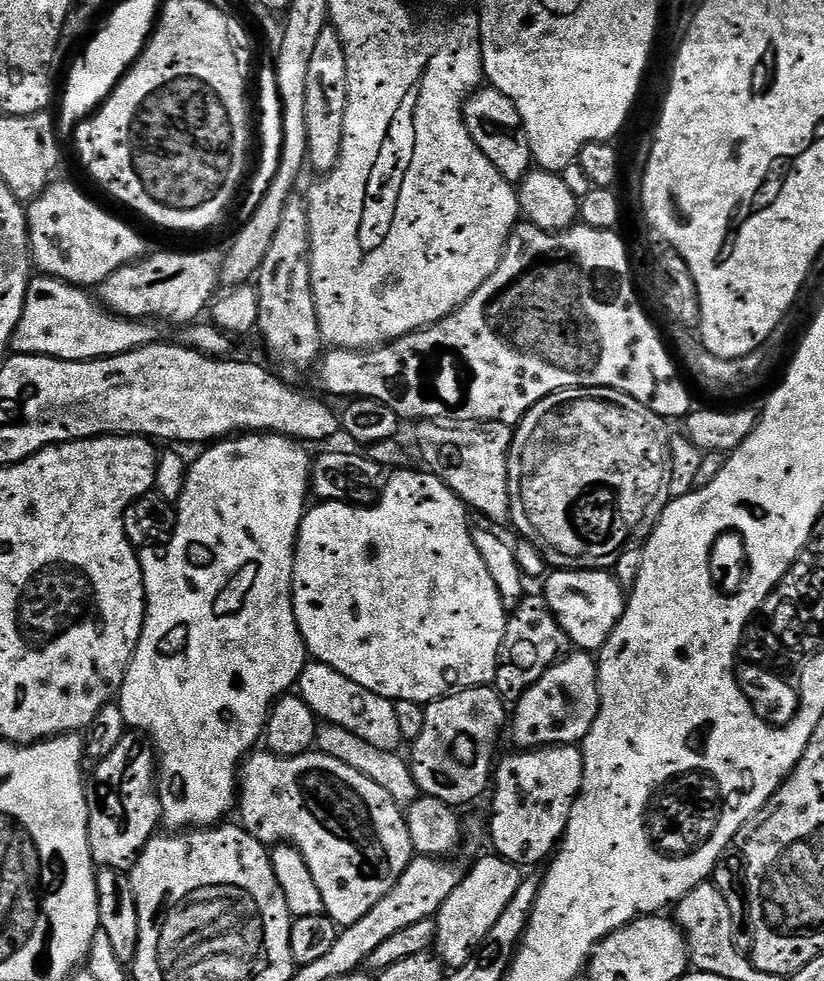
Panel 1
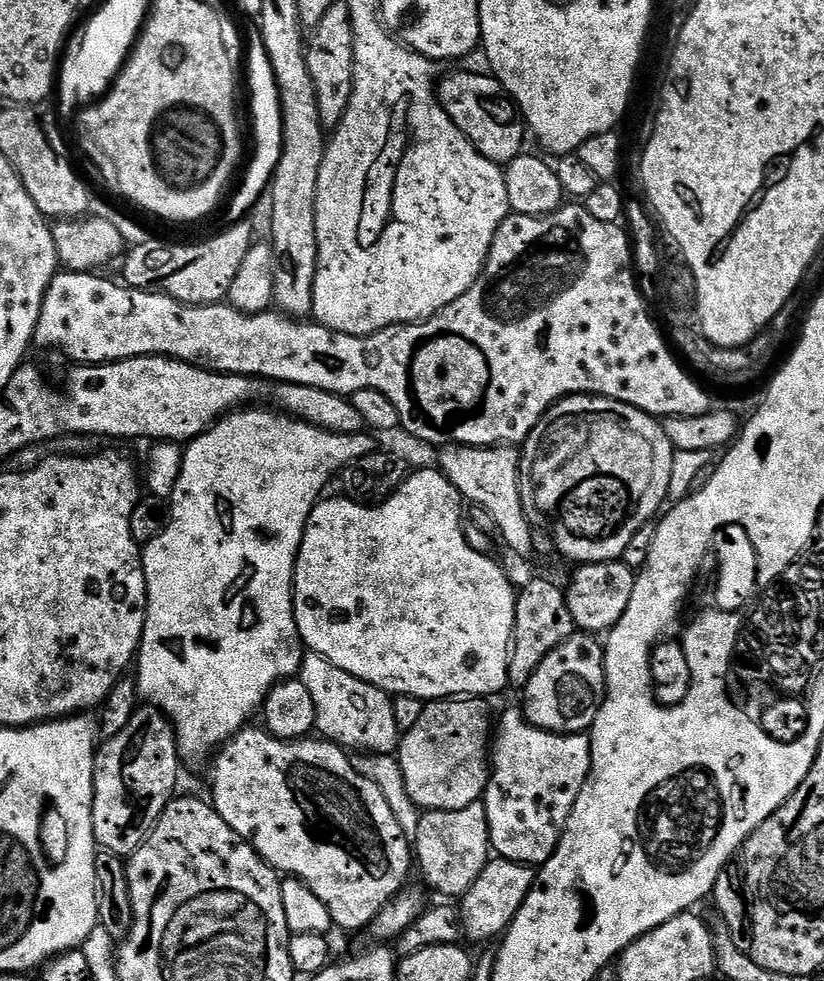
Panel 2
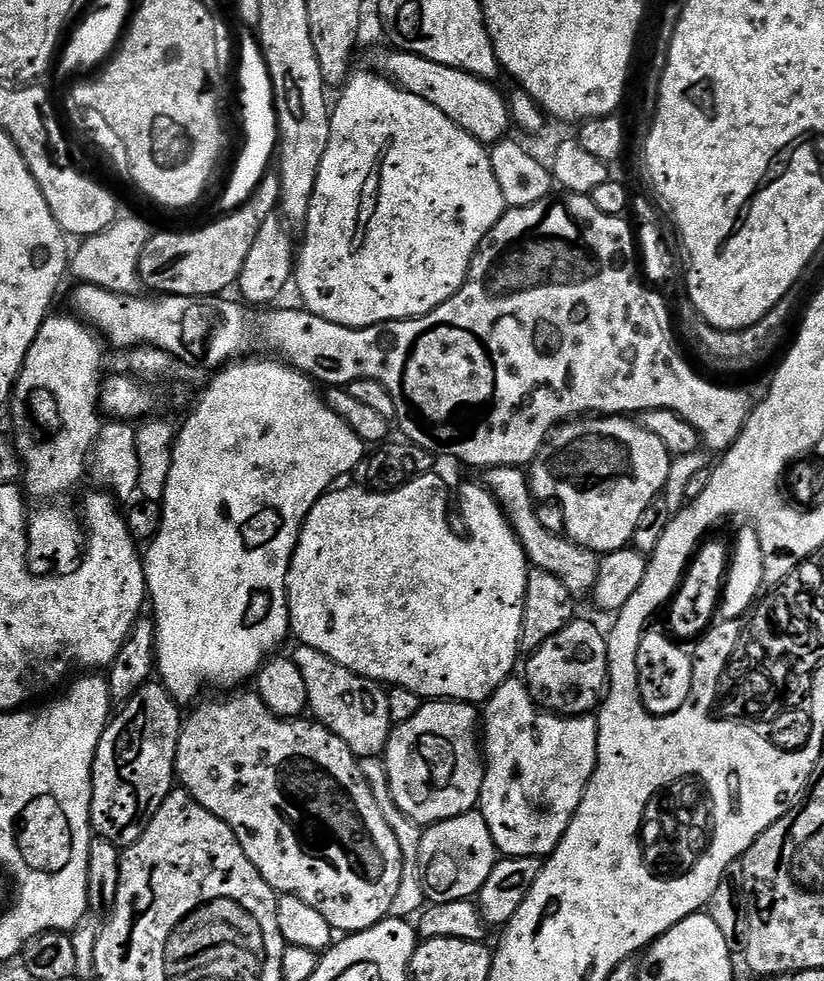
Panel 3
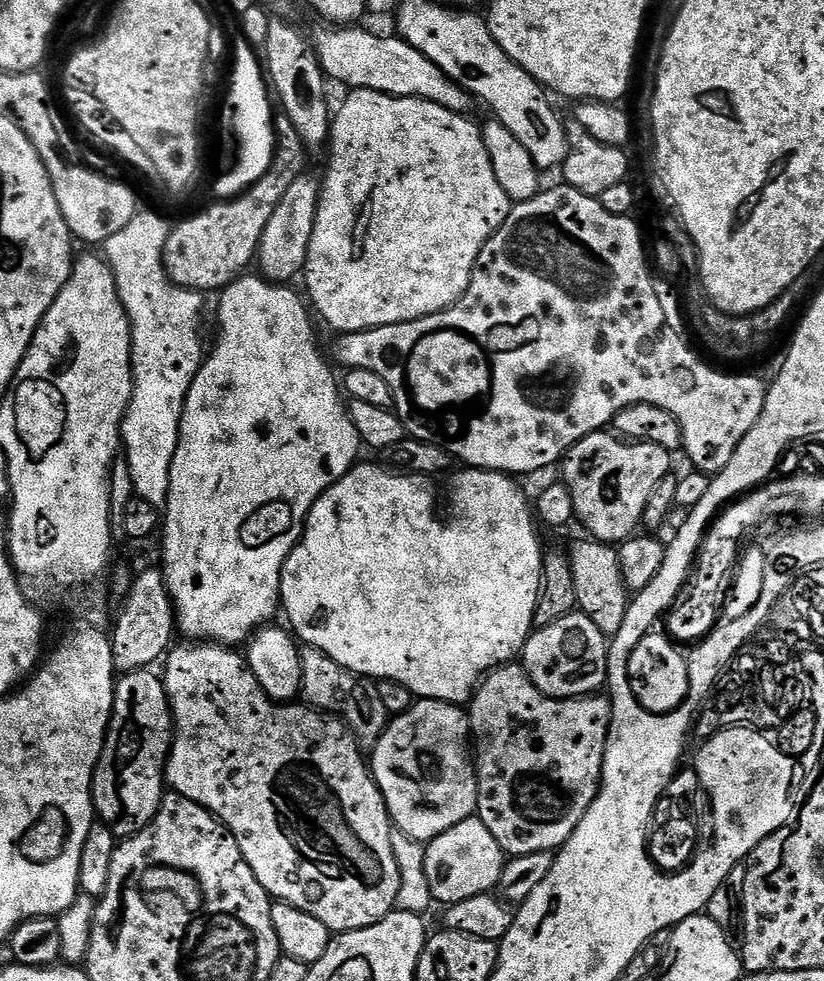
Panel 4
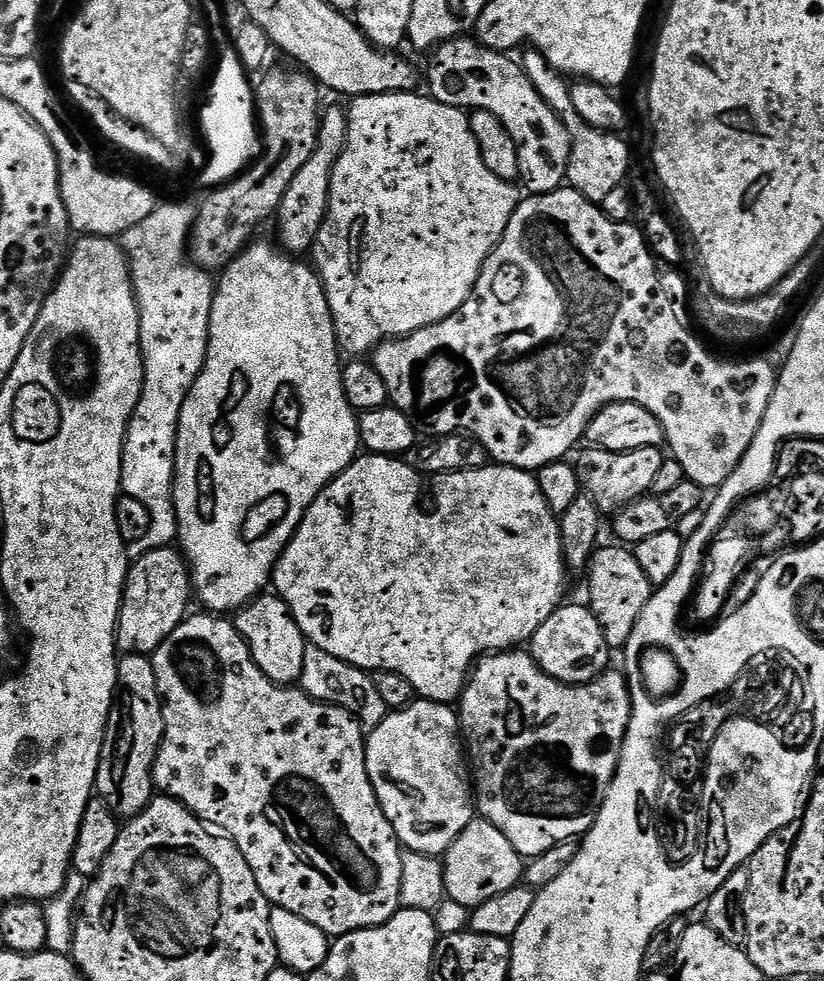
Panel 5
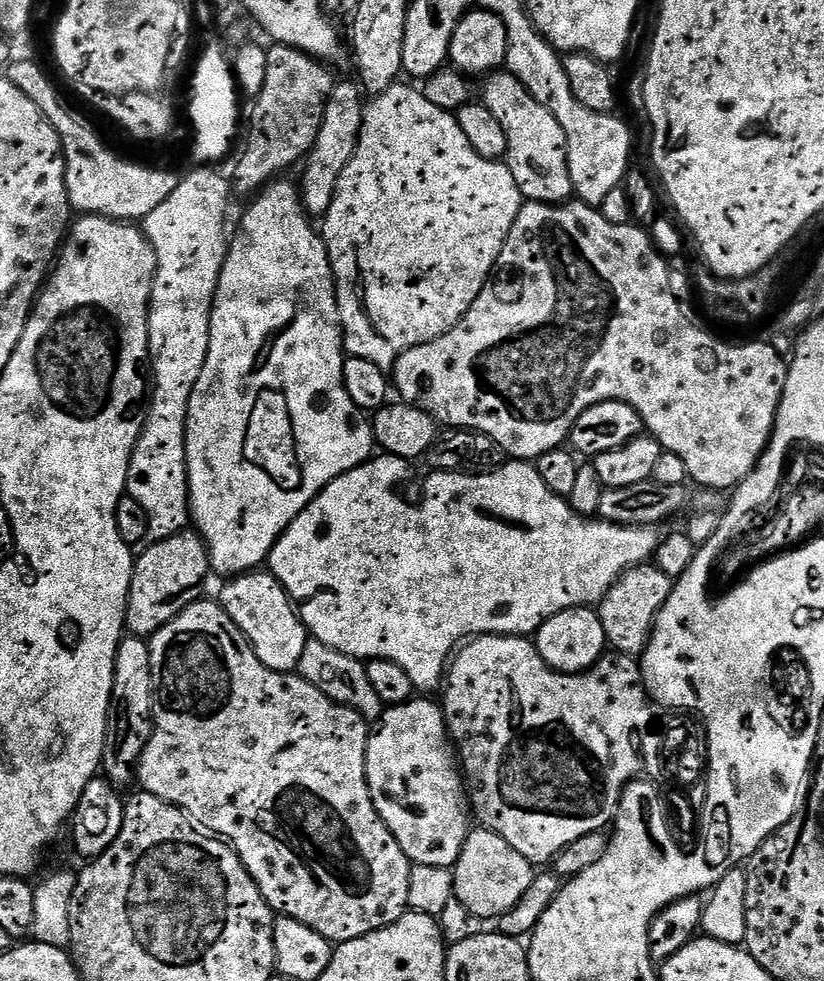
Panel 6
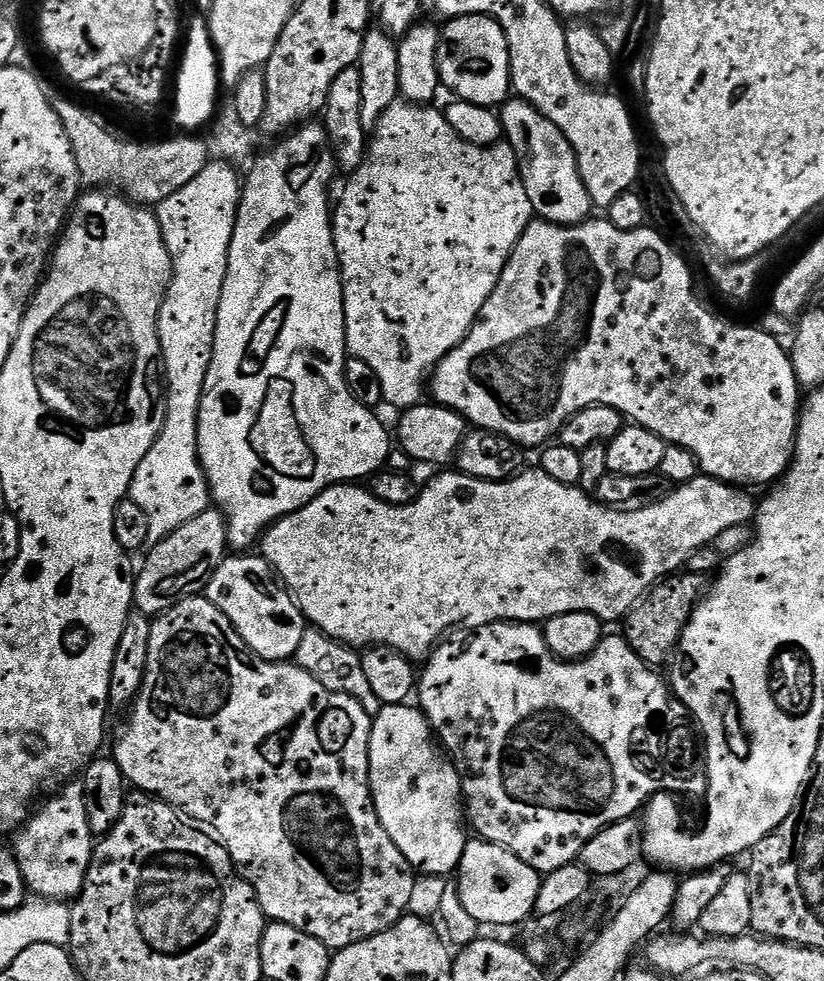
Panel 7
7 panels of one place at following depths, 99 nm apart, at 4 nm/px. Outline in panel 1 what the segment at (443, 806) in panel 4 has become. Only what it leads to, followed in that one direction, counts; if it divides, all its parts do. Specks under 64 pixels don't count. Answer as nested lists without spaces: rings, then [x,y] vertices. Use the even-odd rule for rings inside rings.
[[[492,686],[461,688],[425,707],[418,738],[410,744],[414,782],[423,795],[461,806],[489,791],[497,759],[496,743],[510,720],[509,709],[504,708],[507,708],[506,701]]]

